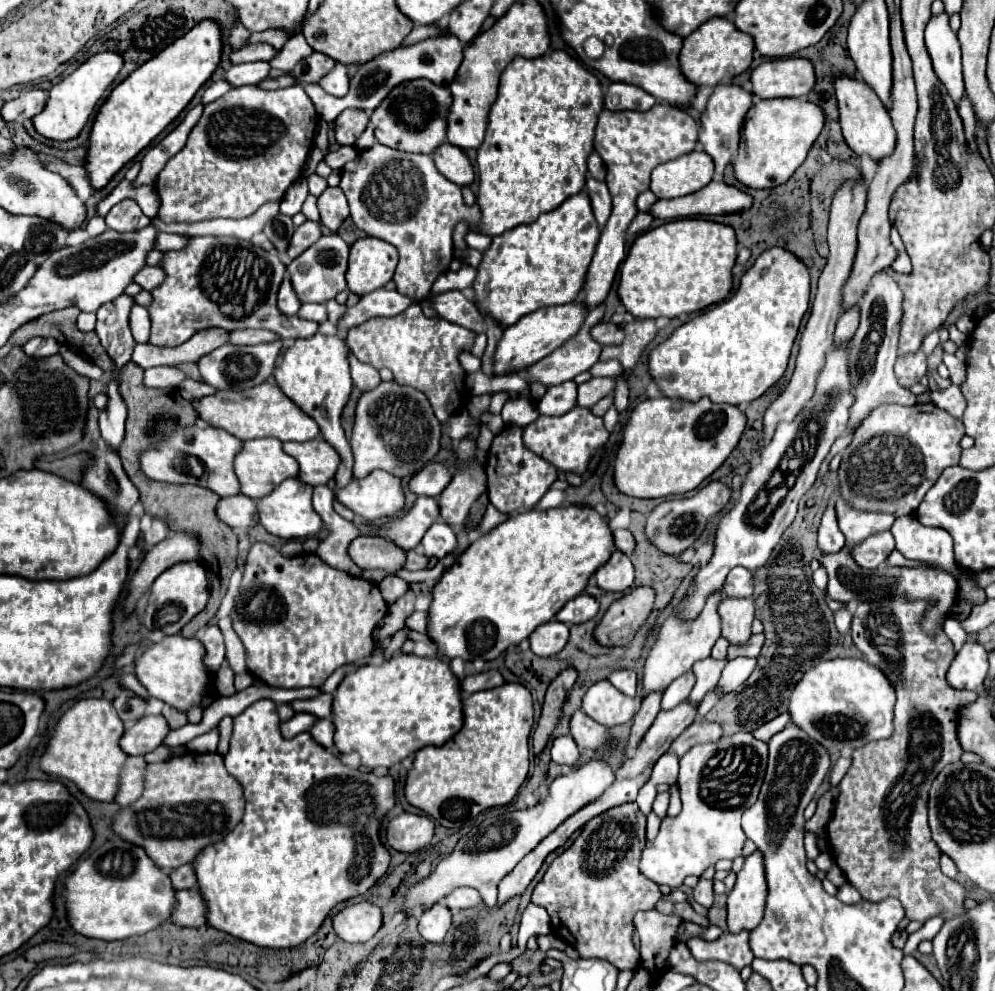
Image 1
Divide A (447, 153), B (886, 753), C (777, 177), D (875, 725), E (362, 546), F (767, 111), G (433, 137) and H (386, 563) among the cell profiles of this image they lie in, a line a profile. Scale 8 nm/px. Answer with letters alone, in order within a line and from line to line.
A
B
C F
D
E H
G

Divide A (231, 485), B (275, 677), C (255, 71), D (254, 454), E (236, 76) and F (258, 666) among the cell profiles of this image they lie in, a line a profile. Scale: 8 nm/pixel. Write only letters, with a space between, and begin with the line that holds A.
A
B F
C E
D

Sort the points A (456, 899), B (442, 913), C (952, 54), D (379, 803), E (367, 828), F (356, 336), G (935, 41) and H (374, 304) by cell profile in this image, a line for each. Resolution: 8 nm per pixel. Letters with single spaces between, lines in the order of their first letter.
A
B
C G
D E
F
H

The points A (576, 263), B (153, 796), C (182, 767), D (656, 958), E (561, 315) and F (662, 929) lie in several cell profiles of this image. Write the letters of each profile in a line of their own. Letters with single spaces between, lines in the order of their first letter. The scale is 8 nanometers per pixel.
A
B C
D F
E

